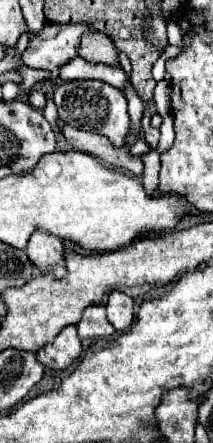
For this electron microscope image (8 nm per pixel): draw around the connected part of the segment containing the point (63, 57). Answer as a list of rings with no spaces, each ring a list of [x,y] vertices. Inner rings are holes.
[[[71,23],[71,25],[51,25],[31,37],[27,51],[23,53],[23,61],[33,69],[47,69],[55,75],[57,67],[73,59],[79,51],[79,41],[87,31],[95,31],[87,23]]]

